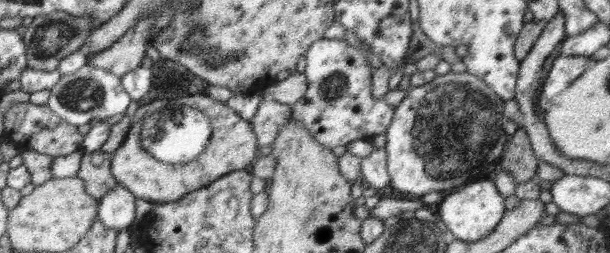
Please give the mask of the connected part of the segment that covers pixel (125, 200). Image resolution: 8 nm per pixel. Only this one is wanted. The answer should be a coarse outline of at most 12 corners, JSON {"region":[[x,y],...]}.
{"region":[[116,183],[100,199],[96,219],[131,228],[137,197]]}

